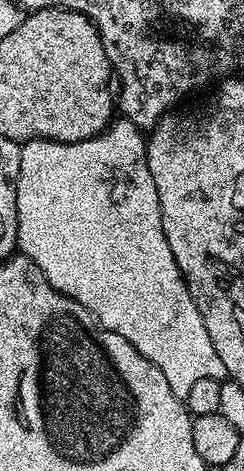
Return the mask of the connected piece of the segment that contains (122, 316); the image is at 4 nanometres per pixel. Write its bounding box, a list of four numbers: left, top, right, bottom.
[16,119,228,399]

